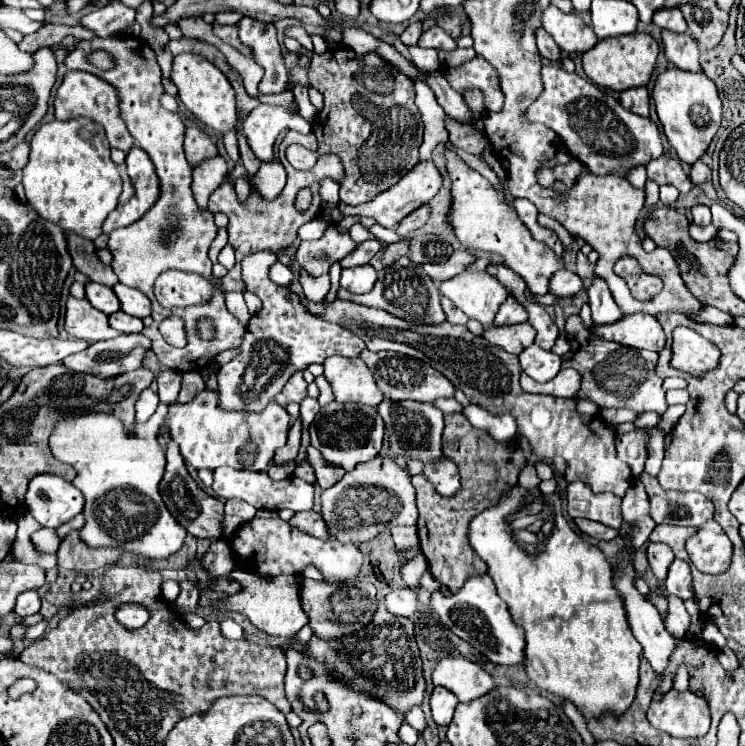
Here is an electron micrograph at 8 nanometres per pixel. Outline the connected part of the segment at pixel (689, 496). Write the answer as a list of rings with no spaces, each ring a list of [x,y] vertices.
[[[640,475],[640,481],[646,487],[650,497],[650,517],[654,523],[670,525],[690,525],[698,527],[714,517],[714,505],[702,493],[682,493],[682,491],[664,491],[656,477]]]

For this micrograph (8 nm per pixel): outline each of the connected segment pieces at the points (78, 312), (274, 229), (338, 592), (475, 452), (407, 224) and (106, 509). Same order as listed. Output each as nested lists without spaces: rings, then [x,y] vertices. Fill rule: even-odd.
[[[68,297],[66,303],[66,331],[76,337],[76,339],[84,339],[90,343],[96,341],[104,341],[104,339],[114,339],[120,333],[114,331],[108,325],[108,315],[104,315],[102,311],[94,309],[88,299],[76,299],[76,297]]]
[[[288,131],[288,133],[286,133],[286,137],[284,137],[282,143],[280,143],[280,161],[282,161],[282,165],[284,165],[284,169],[286,169],[287,181],[286,187],[282,189],[282,193],[278,195],[278,199],[266,201],[266,199],[262,199],[260,195],[256,197],[256,193],[250,193],[248,201],[242,205],[242,203],[238,201],[238,197],[236,197],[234,183],[232,183],[232,179],[230,179],[228,175],[226,175],[226,179],[220,183],[220,187],[212,191],[212,195],[210,195],[210,199],[208,199],[208,209],[210,209],[212,213],[222,211],[222,213],[228,215],[228,219],[230,219],[230,223],[228,223],[230,245],[232,245],[234,251],[236,251],[236,267],[234,267],[232,271],[228,271],[228,273],[220,279],[220,283],[218,283],[218,289],[220,289],[220,291],[228,291],[228,293],[230,293],[230,291],[244,291],[244,281],[242,281],[242,277],[240,277],[240,261],[242,261],[242,257],[246,257],[248,253],[258,253],[258,251],[280,253],[280,251],[288,249],[288,245],[292,245],[292,241],[298,237],[298,235],[296,235],[298,229],[300,229],[306,221],[312,221],[312,219],[318,217],[318,211],[320,211],[320,195],[318,195],[318,187],[320,187],[320,185],[318,185],[318,181],[320,181],[322,177],[332,177],[332,179],[336,179],[336,181],[340,181],[340,179],[344,177],[342,161],[340,161],[340,157],[334,157],[334,155],[322,155],[322,157],[318,157],[316,165],[314,165],[312,169],[308,169],[308,171],[298,171],[298,169],[294,169],[294,167],[286,161],[286,157],[284,157],[284,149],[286,149],[288,145],[292,145],[292,143],[300,143],[300,145],[304,145],[304,147],[310,149],[310,151],[316,151],[316,149],[318,149],[318,143],[316,143],[314,133],[308,133],[308,135],[302,135],[302,133],[296,133],[296,131]],[[304,187],[308,187],[308,189],[312,191],[314,199],[312,199],[312,203],[310,203],[310,207],[308,207],[306,211],[300,211],[294,201],[296,201],[298,191],[304,189]]]
[[[308,577],[300,579],[300,603],[304,613],[308,615],[308,625],[312,627],[312,633],[320,639],[340,639],[348,633],[362,629],[372,621],[372,613],[376,613],[376,589],[370,583],[370,591],[358,591],[354,585],[348,583],[328,583],[328,581],[314,581]]]
[[[462,413],[444,415],[444,457],[452,459],[458,465],[460,471],[460,489],[452,497],[440,495],[432,483],[426,477],[412,477],[412,485],[416,489],[418,497],[418,537],[420,537],[420,549],[428,561],[428,571],[432,577],[446,585],[452,593],[462,589],[464,581],[474,575],[484,575],[486,565],[484,561],[472,551],[468,543],[468,523],[470,519],[484,511],[490,505],[496,505],[502,491],[508,489],[508,485],[516,485],[518,471],[526,465],[524,451],[514,441],[512,443],[498,443],[494,445],[494,439],[468,423],[468,419]]]
[[[422,205],[422,207],[418,207],[416,211],[412,211],[412,213],[396,227],[396,231],[398,231],[400,235],[408,235],[408,233],[420,229],[420,227],[428,221],[428,217],[430,217],[430,207],[428,207],[428,205]]]
[[[158,405],[156,413],[146,423],[134,423],[132,433],[122,425],[122,421],[110,413],[88,413],[80,417],[68,417],[54,425],[54,431],[48,439],[52,455],[62,461],[70,463],[76,469],[74,485],[84,493],[84,527],[78,529],[80,541],[88,547],[120,547],[126,553],[136,553],[146,559],[166,559],[176,553],[186,537],[186,529],[168,513],[162,497],[160,497],[160,481],[166,467],[164,449],[158,443],[162,433],[162,423],[166,417],[168,407]]]

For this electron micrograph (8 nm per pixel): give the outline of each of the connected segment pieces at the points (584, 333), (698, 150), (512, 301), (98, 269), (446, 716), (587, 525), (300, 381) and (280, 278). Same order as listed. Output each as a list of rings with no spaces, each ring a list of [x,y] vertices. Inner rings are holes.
[[[572,315],[566,323],[566,335],[574,349],[570,351],[568,367],[582,373],[582,387],[578,391],[578,399],[588,399],[596,403],[600,409],[632,409],[636,413],[656,411],[664,413],[668,409],[666,391],[662,389],[662,379],[656,375],[658,353],[638,351],[632,347],[616,345],[610,341],[602,341],[590,329],[586,329],[578,315]]]
[[[670,67],[656,77],[652,99],[664,135],[668,137],[668,143],[676,151],[678,159],[688,165],[692,165],[692,161],[698,161],[708,149],[722,121],[722,101],[718,97],[714,81],[704,73],[690,73],[678,67]]]
[[[510,295],[500,305],[500,311],[494,319],[494,325],[516,325],[516,323],[524,323],[526,319],[528,319],[528,313],[524,313],[524,307],[520,305],[520,301],[516,301],[516,297]]]
[[[66,233],[66,235],[68,235],[68,253],[72,255],[74,267],[78,271],[88,275],[90,281],[96,281],[96,283],[102,283],[102,285],[108,285],[108,287],[118,283],[118,277],[114,275],[110,265],[104,265],[98,259],[92,241],[76,237],[74,233]]]
[[[434,687],[432,697],[430,697],[432,719],[434,719],[438,725],[450,725],[456,703],[458,703],[458,699],[456,699],[448,689],[444,689],[444,687]]]
[[[576,519],[576,525],[580,527],[582,533],[594,537],[594,539],[604,539],[604,541],[610,541],[614,537],[618,537],[620,533],[608,525],[602,525],[598,521],[590,521],[590,519]]]
[[[296,371],[290,379],[288,379],[288,383],[284,385],[284,389],[282,389],[282,393],[276,397],[276,401],[282,405],[282,407],[286,407],[288,403],[300,403],[304,397],[306,397],[306,387],[308,387],[308,383],[304,381],[304,377],[302,377],[302,371]]]
[[[277,262],[276,271],[270,271],[269,278],[279,286],[288,287],[292,283],[292,279],[294,279],[294,273],[288,266]]]

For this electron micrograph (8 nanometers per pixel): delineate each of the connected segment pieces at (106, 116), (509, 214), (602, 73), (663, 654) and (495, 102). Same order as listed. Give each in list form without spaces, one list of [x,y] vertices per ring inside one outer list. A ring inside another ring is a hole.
[[[68,71],[64,75],[64,81],[56,93],[54,99],[54,109],[56,109],[56,119],[74,119],[74,117],[88,117],[96,123],[100,123],[106,129],[106,137],[110,141],[110,147],[119,149],[126,154],[134,145],[134,138],[126,129],[126,123],[120,115],[120,97],[108,81],[102,81],[100,77],[86,73],[86,71]]]
[[[446,151],[446,165],[448,175],[452,179],[452,197],[454,197],[450,223],[460,243],[470,251],[488,251],[500,255],[504,263],[528,283],[528,289],[534,295],[546,295],[550,291],[548,287],[550,277],[558,269],[564,269],[562,257],[556,257],[556,253],[552,253],[548,245],[536,241],[522,225],[516,211],[504,201],[504,195],[494,191],[488,179],[470,169],[458,155]]]
[[[632,33],[600,39],[590,51],[582,53],[582,67],[586,77],[598,85],[612,91],[626,91],[632,87],[642,87],[650,81],[658,57],[658,43],[648,33]]]
[[[622,553],[622,555],[624,555],[622,561],[614,561],[614,563],[618,565],[616,569],[620,569],[620,571],[616,571],[616,589],[620,589],[620,593],[622,593],[624,601],[626,601],[628,623],[630,623],[630,627],[632,627],[638,643],[640,643],[642,649],[644,649],[644,657],[650,661],[650,665],[654,667],[654,671],[656,671],[656,673],[664,673],[664,669],[668,667],[670,653],[672,653],[674,647],[676,647],[676,639],[664,629],[664,621],[662,621],[658,609],[656,609],[652,603],[648,603],[648,601],[644,599],[644,595],[640,595],[640,593],[636,591],[636,587],[634,587],[634,579],[636,579],[634,567],[632,567],[632,563],[626,559],[628,553]]]
[[[476,57],[454,69],[444,69],[444,75],[446,75],[448,83],[460,93],[466,89],[472,89],[472,87],[482,89],[488,111],[502,109],[504,95],[498,87],[498,73],[496,73],[496,69],[492,69],[492,65],[488,61],[484,61],[484,57]]]

